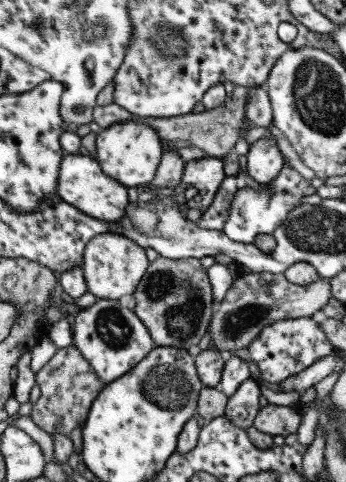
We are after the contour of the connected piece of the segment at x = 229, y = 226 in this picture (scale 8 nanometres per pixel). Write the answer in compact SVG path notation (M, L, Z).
M285 163L277 177L271 183L265 183L257 192L251 186L239 185L231 200L230 210L221 226L221 231L235 242L252 243L257 234L272 234L275 226L283 224L285 216L295 209L304 196L316 194L309 180L302 178L289 164Z

